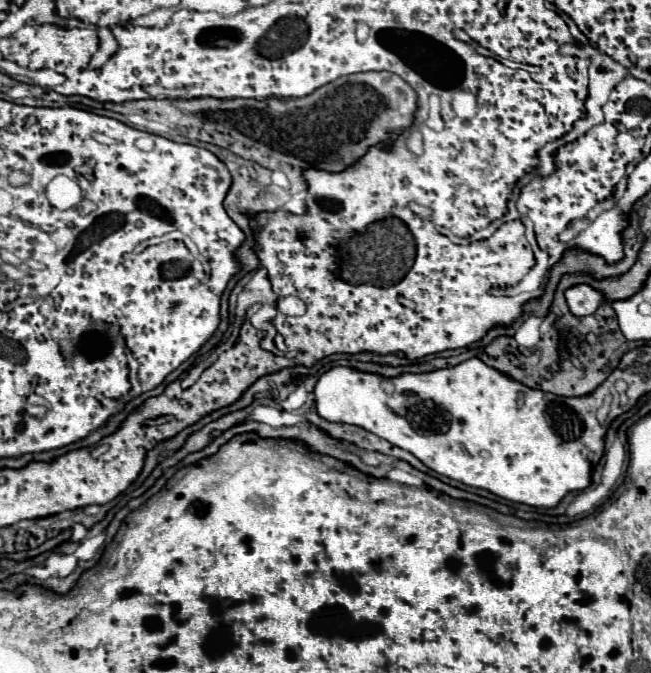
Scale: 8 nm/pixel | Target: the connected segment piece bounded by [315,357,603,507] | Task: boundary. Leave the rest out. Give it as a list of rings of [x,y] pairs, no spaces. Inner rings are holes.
[[[473,357],[469,361],[463,361],[455,367],[447,367],[447,369],[435,369],[429,373],[401,373],[399,377],[381,377],[377,373],[363,373],[351,367],[331,367],[327,373],[323,373],[319,377],[319,385],[315,385],[316,410],[321,417],[329,419],[329,421],[339,421],[339,423],[349,423],[349,425],[359,425],[383,439],[387,439],[393,445],[399,445],[405,451],[411,451],[419,461],[423,461],[429,469],[437,471],[439,475],[445,475],[449,479],[461,481],[465,485],[471,487],[481,487],[487,489],[507,501],[515,501],[515,503],[525,503],[525,505],[533,505],[533,507],[555,507],[569,491],[581,491],[585,487],[589,487],[591,483],[591,469],[593,463],[589,461],[587,453],[589,447],[583,449],[583,433],[585,433],[585,441],[589,445],[589,435],[597,435],[601,429],[601,423],[597,421],[595,413],[601,405],[601,399],[597,397],[597,391],[593,391],[591,395],[583,395],[583,397],[561,397],[561,395],[551,395],[547,391],[535,391],[531,387],[523,387],[523,383],[515,383],[515,379],[507,379],[507,375],[503,375],[501,371],[495,371],[493,367],[487,367],[479,357]]]

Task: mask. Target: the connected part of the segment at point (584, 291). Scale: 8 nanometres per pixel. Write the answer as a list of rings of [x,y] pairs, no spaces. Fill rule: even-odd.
[[[579,283],[579,285],[573,285],[573,287],[565,289],[565,299],[567,299],[567,305],[569,305],[571,313],[577,315],[577,317],[595,313],[597,307],[607,301],[603,291],[597,291],[587,283]]]

